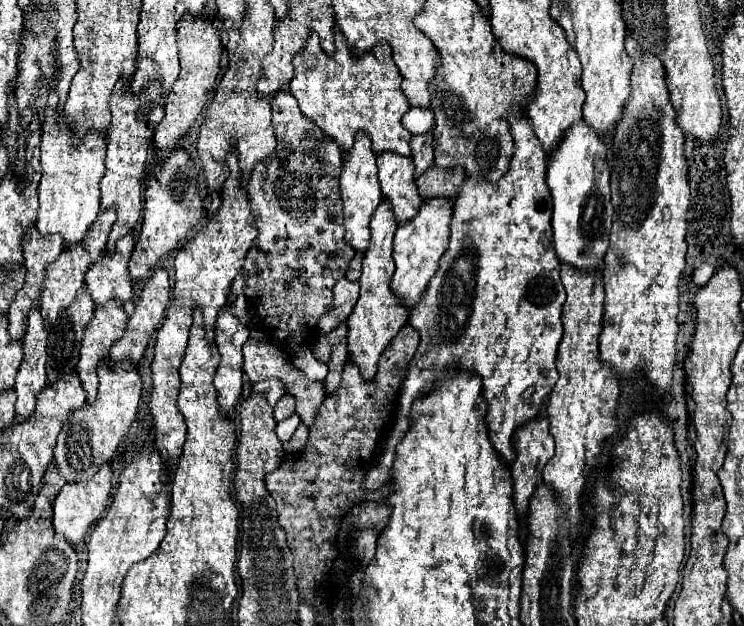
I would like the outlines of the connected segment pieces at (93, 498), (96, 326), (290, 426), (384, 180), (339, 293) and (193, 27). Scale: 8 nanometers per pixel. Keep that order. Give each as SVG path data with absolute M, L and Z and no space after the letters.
M105 463L93 479L87 481L81 481L81 483L65 483L63 489L59 491L59 495L55 497L55 503L53 503L53 527L59 535L63 535L71 547L77 547L87 531L91 529L93 523L97 523L105 511L107 511L107 505L109 505L109 499L111 499L111 467Z
M109 301L105 307L95 309L95 317L83 335L81 359L77 365L79 381L87 393L87 405L93 403L97 395L99 381L95 371L101 363L105 363L111 345L123 335L125 327L127 327L127 315L119 303Z
M291 415L289 419L279 421L279 423L277 423L277 437L279 437L283 443L289 441L291 435L293 435L293 431L297 429L299 423L301 423L301 419L297 419L297 415Z
M383 153L377 155L377 167L383 199L391 203L397 223L399 225L407 223L407 219L413 219L417 215L423 203L413 179L415 165L411 157L401 157L397 153Z
M341 279L335 287L333 287L333 297L335 297L335 307L333 311L325 313L319 319L319 331L321 333L329 333L333 331L333 327L341 325L349 313L353 311L357 299L359 299L359 281L349 281L349 279Z
M183 15L179 21L179 63L181 73L171 89L169 99L165 101L165 117L159 123L153 147L163 153L165 157L179 145L179 141L189 133L189 129L195 125L199 115L203 113L207 105L207 95L211 95L217 75L219 75L219 59L221 59L221 39L217 29L211 23L205 23L203 19L193 19L191 15Z

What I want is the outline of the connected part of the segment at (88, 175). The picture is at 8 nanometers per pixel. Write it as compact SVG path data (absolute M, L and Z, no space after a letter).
M57 95L49 97L49 107L45 109L45 123L41 135L41 167L43 177L39 183L39 215L37 231L47 235L61 235L63 247L69 249L81 243L97 219L99 213L99 181L105 173L105 151L107 143L101 135L87 135L81 147L73 147L69 125L57 115Z

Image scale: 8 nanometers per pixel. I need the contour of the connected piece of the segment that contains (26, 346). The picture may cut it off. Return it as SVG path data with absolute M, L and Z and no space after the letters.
M35 303L35 307L29 311L27 333L23 339L23 361L21 361L17 383L15 383L17 421L25 421L33 415L37 395L47 385L47 379L45 379L47 349L45 347L47 347L47 333L43 327L43 317L39 313L39 307Z

